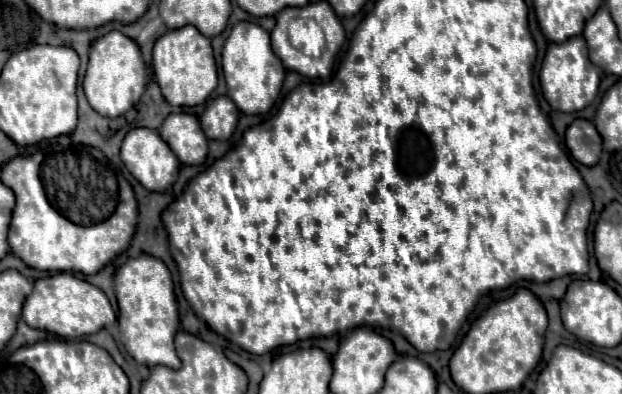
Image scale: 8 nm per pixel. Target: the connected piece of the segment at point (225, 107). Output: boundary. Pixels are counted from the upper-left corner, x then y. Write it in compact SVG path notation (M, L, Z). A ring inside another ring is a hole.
M218 96L206 104L204 114L200 116L202 130L212 140L228 140L236 130L240 110L228 96Z

